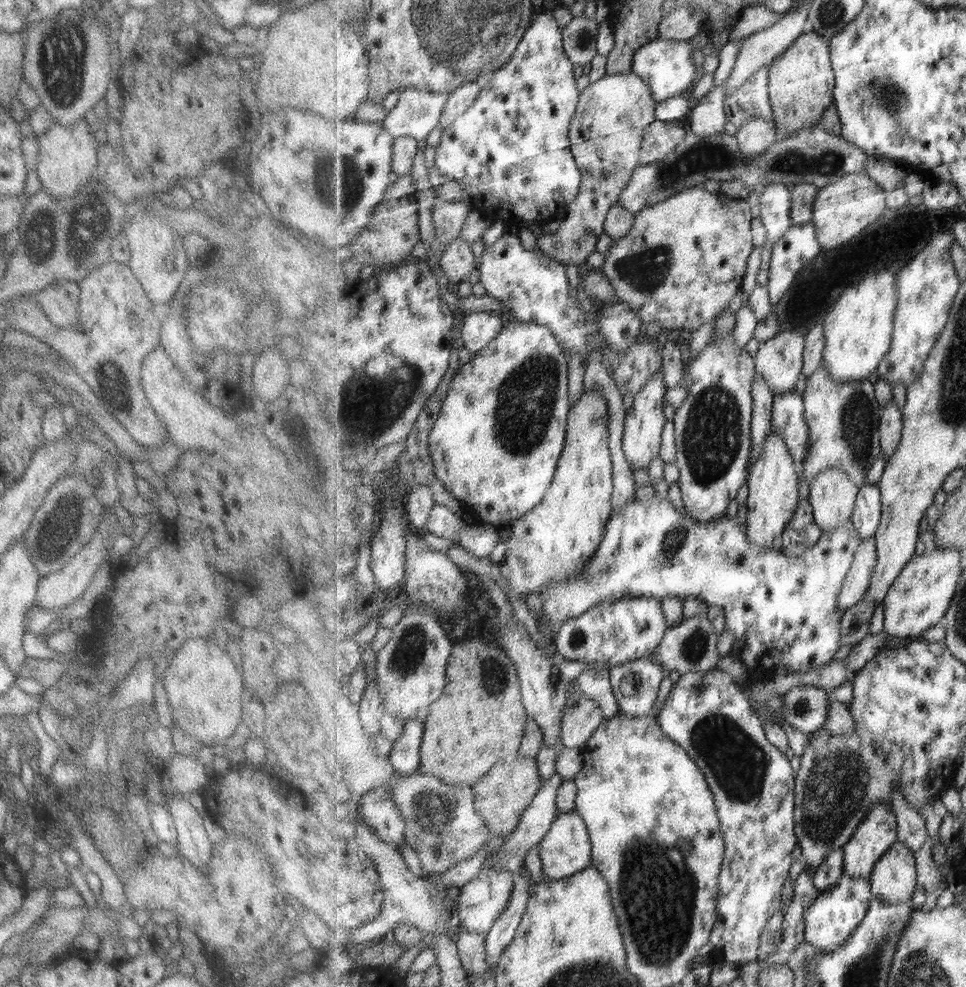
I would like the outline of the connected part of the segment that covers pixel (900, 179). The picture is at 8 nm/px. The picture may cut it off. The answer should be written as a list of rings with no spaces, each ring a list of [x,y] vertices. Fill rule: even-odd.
[[[869,155],[865,164],[865,173],[871,180],[877,182],[885,192],[903,187],[904,179],[911,169],[903,161],[897,161],[888,157]]]

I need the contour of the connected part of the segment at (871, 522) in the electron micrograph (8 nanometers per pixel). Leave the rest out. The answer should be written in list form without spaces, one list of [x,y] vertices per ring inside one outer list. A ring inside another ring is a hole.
[[[865,483],[860,488],[852,521],[862,539],[871,538],[877,532],[882,519],[882,493],[876,484]]]

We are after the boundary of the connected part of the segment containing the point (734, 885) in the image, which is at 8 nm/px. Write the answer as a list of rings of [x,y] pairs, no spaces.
[[[713,669],[680,675],[655,717],[665,734],[682,746],[704,771],[714,794],[721,832],[727,842],[720,872],[719,922],[713,928],[710,943],[725,963],[735,963],[739,969],[749,962],[760,963],[763,960],[761,935],[771,918],[782,909],[783,888],[798,843],[795,770],[783,751],[769,742],[764,719],[752,707],[738,671],[727,673]]]

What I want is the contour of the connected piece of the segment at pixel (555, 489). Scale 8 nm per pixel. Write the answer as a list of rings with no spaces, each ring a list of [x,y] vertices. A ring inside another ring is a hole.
[[[596,385],[572,406],[564,454],[554,483],[544,501],[508,529],[508,550],[500,562],[505,580],[497,585],[505,590],[508,584],[510,596],[516,594],[523,601],[529,596],[541,598],[552,580],[578,574],[601,546],[612,516],[614,492],[607,409],[603,391]]]

